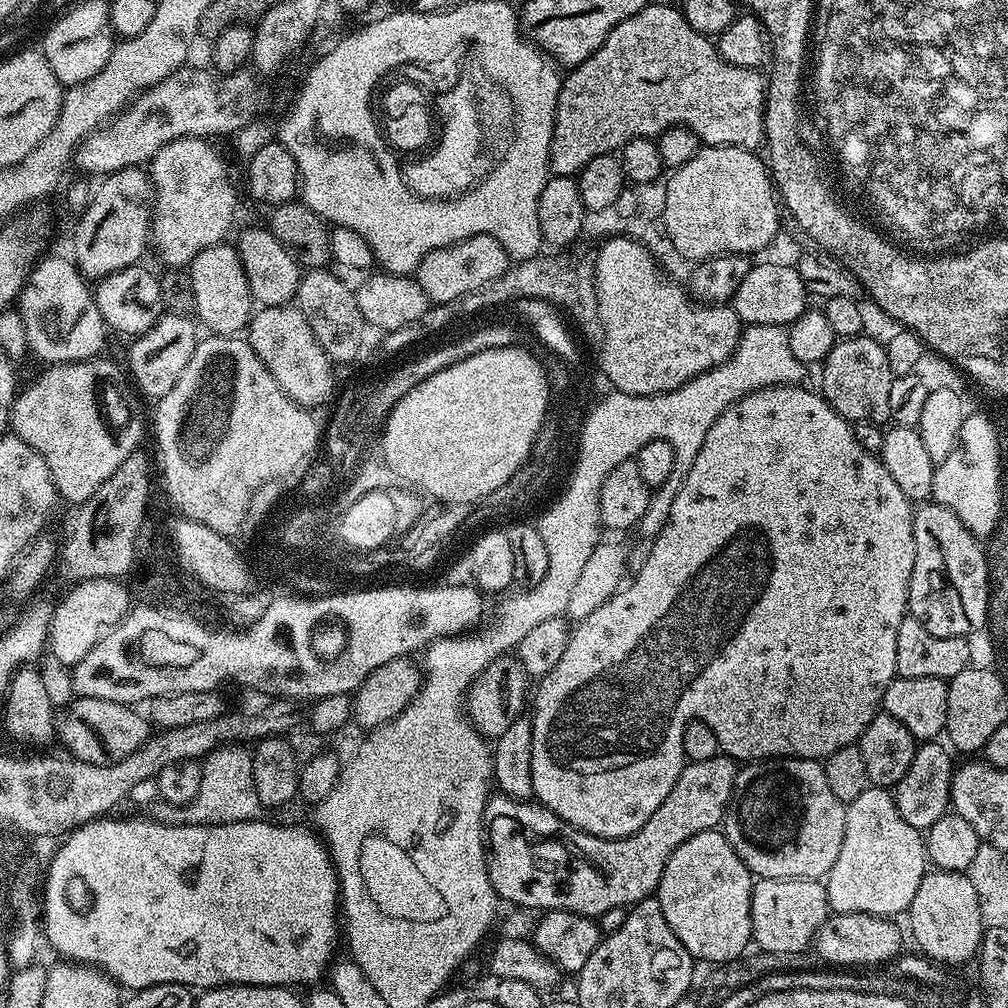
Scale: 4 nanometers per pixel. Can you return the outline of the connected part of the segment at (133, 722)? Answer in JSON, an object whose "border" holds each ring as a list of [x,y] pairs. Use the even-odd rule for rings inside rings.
{"border":[[[81,696],[73,699],[73,704],[69,706],[58,720],[58,740],[61,740],[67,751],[71,753],[75,759],[82,762],[90,762],[91,764],[113,764],[122,758],[126,758],[130,754],[134,754],[134,750],[138,750],[142,745],[147,744],[150,739],[150,724],[147,719],[144,720],[136,713],[135,707],[126,704],[115,704],[109,700],[102,698],[90,698],[89,696]]]}

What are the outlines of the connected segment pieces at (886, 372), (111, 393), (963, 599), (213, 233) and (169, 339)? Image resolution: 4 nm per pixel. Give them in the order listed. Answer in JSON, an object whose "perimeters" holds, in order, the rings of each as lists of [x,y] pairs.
{"perimeters":[[[[869,334],[837,339],[822,362],[819,391],[828,405],[853,425],[887,425],[890,420],[890,386],[894,379],[888,361],[888,350]]],[[[104,359],[45,367],[45,372],[12,403],[11,431],[42,454],[52,471],[57,493],[73,506],[86,503],[139,445],[139,430],[128,428],[128,424],[144,416],[142,409],[132,405],[137,393],[124,384],[117,388],[112,385],[119,382],[120,376],[115,366]]],[[[935,502],[921,503],[919,507],[915,509],[912,517],[912,525],[914,526],[914,538],[916,539],[916,557],[914,558],[914,570],[912,571],[912,578],[910,580],[910,586],[908,587],[908,612],[910,615],[918,622],[922,622],[922,626],[926,626],[926,630],[930,630],[930,634],[938,634],[938,638],[954,638],[955,636],[969,638],[976,632],[985,631],[988,623],[988,596],[990,587],[987,554],[981,537],[973,534],[971,530],[952,513],[952,510],[948,505]]],[[[204,138],[175,140],[159,148],[150,161],[154,193],[150,244],[169,269],[183,269],[199,252],[221,243],[236,216],[236,192],[228,181],[228,168],[208,144]]],[[[161,315],[149,332],[143,332],[131,341],[132,349],[128,352],[128,368],[136,379],[135,387],[141,393],[144,391],[146,395],[152,396],[151,398],[159,398],[170,390],[174,390],[174,382],[182,378],[182,370],[186,370],[186,362],[190,362],[196,349],[197,325],[195,323],[192,325],[190,320],[187,315]]]]}

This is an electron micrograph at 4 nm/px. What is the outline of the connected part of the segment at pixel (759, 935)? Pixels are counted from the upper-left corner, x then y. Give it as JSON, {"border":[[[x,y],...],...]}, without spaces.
{"border":[[[794,878],[757,879],[752,885],[752,940],[761,952],[773,952],[777,958],[796,956],[813,947],[818,930],[828,921],[828,889],[819,880]]]}

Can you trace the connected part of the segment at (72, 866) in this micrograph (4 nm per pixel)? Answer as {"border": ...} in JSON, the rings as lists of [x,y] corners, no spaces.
{"border":[[[132,816],[132,817],[130,817],[130,818],[129,818],[129,820],[112,820],[112,819],[113,819],[113,818],[101,818],[101,819],[98,819],[98,820],[92,820],[92,821],[91,821],[91,822],[89,822],[89,823],[88,823],[88,824],[84,824],[84,825],[83,825],[83,826],[81,826],[81,827],[80,827],[80,828],[77,828],[77,829],[76,829],[76,831],[74,831],[74,832],[70,832],[70,833],[68,833],[68,835],[67,835],[67,837],[66,837],[66,839],[65,839],[65,840],[64,840],[64,841],[63,841],[63,843],[61,843],[61,844],[60,844],[60,845],[59,845],[59,847],[57,847],[57,849],[56,849],[56,854],[55,854],[55,856],[54,856],[54,857],[53,857],[53,859],[52,859],[52,860],[50,860],[50,861],[49,861],[49,863],[48,863],[48,867],[47,867],[47,869],[46,869],[46,875],[45,875],[45,876],[44,876],[44,877],[43,877],[43,880],[42,880],[42,927],[43,927],[43,931],[44,931],[44,935],[45,935],[45,936],[46,936],[46,938],[47,938],[47,939],[48,939],[48,944],[49,944],[49,946],[50,946],[50,948],[51,948],[51,951],[52,951],[52,952],[53,952],[53,953],[55,953],[55,955],[56,955],[56,956],[57,956],[57,957],[60,957],[60,958],[63,958],[63,959],[64,959],[64,960],[65,960],[65,961],[68,961],[68,962],[75,962],[75,963],[77,963],[77,964],[82,964],[82,965],[85,965],[85,966],[95,966],[95,967],[97,967],[97,968],[99,968],[99,969],[101,969],[101,970],[103,970],[103,971],[105,971],[105,972],[107,972],[107,973],[108,973],[108,975],[109,975],[109,976],[111,976],[111,977],[112,977],[112,979],[113,979],[113,980],[115,980],[115,981],[117,981],[117,982],[119,982],[119,983],[120,983],[120,984],[121,984],[121,985],[123,985],[123,987],[124,987],[124,988],[125,988],[125,989],[128,989],[128,988],[132,988],[132,989],[128,989],[128,990],[139,990],[139,989],[142,989],[142,988],[149,988],[149,987],[150,987],[150,986],[154,986],[154,985],[155,985],[155,984],[186,984],[186,985],[188,985],[188,987],[189,987],[189,988],[191,988],[191,989],[193,989],[193,990],[207,990],[207,989],[210,989],[210,988],[223,988],[223,987],[224,987],[224,985],[226,985],[226,984],[261,984],[261,985],[262,985],[262,987],[264,987],[264,988],[283,988],[283,987],[285,987],[285,986],[297,986],[297,985],[296,985],[296,984],[312,984],[312,983],[313,983],[313,984],[312,984],[312,985],[315,985],[315,984],[316,984],[316,983],[317,983],[317,982],[320,982],[320,981],[316,981],[316,982],[315,982],[315,980],[320,980],[320,979],[322,979],[322,978],[323,978],[323,976],[324,976],[324,979],[325,979],[325,976],[326,976],[326,973],[327,973],[327,972],[328,972],[328,971],[329,971],[329,968],[330,968],[330,965],[331,965],[331,964],[332,964],[332,963],[333,963],[333,960],[334,960],[334,957],[335,957],[335,956],[336,956],[336,955],[337,955],[337,953],[336,953],[336,954],[335,954],[335,952],[336,952],[336,936],[337,936],[337,940],[338,940],[338,937],[339,937],[339,936],[340,936],[340,935],[341,935],[341,932],[342,932],[342,928],[341,928],[341,925],[340,925],[340,924],[339,924],[339,923],[338,923],[338,881],[337,881],[337,879],[336,879],[336,870],[335,870],[335,868],[333,868],[333,866],[332,866],[332,857],[331,857],[331,856],[329,856],[329,855],[328,855],[328,849],[327,849],[327,847],[326,847],[326,845],[325,845],[325,843],[324,843],[324,841],[323,841],[323,839],[321,839],[321,837],[320,837],[320,836],[319,836],[319,835],[317,835],[317,833],[316,833],[316,832],[315,832],[315,831],[312,831],[312,830],[309,830],[309,832],[307,832],[307,830],[306,830],[306,829],[304,829],[304,828],[279,828],[279,826],[278,826],[278,825],[276,825],[276,824],[267,824],[267,822],[266,822],[266,821],[264,821],[264,818],[257,818],[257,819],[255,819],[255,820],[247,820],[247,821],[246,821],[246,822],[234,822],[234,823],[233,823],[233,824],[189,824],[189,823],[187,823],[187,822],[179,822],[179,823],[180,823],[180,824],[163,824],[163,822],[162,822],[162,821],[160,821],[160,820],[147,820],[147,818],[146,818],[146,817],[144,817],[144,816]]]}

